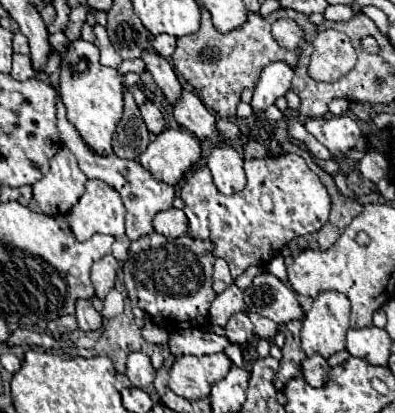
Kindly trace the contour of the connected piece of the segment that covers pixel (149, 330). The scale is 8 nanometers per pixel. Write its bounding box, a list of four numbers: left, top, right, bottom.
[141,323,169,343]

